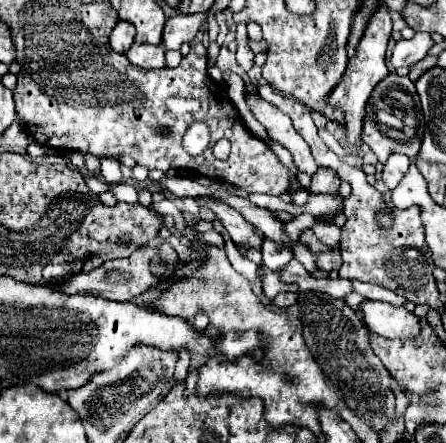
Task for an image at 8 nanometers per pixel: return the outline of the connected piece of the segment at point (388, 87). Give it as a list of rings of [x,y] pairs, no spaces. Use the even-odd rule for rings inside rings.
[[[389,73],[383,81],[379,81],[379,85],[373,89],[367,101],[361,141],[371,147],[371,151],[379,157],[381,163],[385,163],[387,157],[393,153],[415,157],[419,153],[421,139],[423,139],[423,111],[419,95],[415,91],[415,83],[409,77]]]

